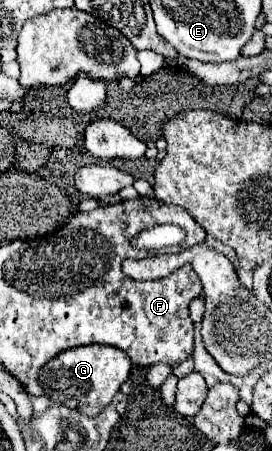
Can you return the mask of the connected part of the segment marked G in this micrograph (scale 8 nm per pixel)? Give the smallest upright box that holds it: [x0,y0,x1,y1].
[39,345,131,417]

